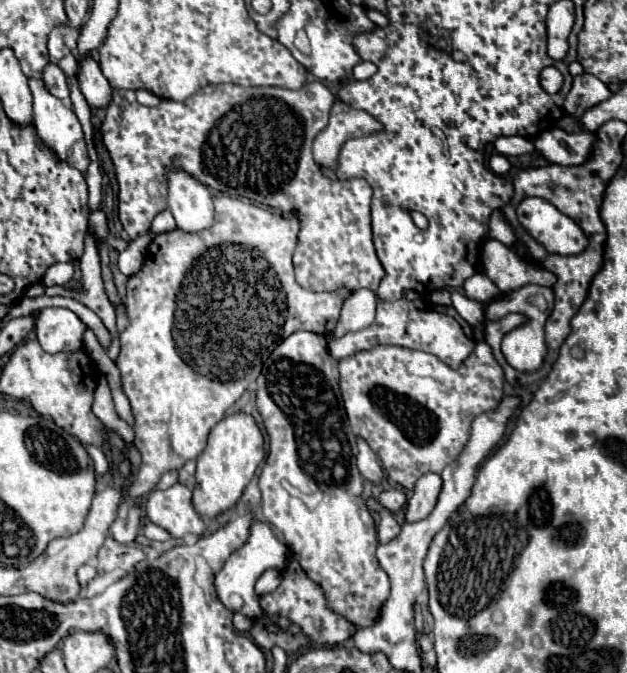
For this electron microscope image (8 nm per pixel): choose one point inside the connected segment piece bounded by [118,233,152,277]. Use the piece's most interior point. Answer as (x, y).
(130, 260)

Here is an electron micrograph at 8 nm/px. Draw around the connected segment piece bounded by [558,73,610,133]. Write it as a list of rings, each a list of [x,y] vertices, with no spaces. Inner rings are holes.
[[[578,75],[572,83],[572,89],[564,101],[564,117],[558,121],[558,127],[566,131],[576,131],[582,127],[582,113],[592,109],[610,97],[610,89],[594,75]]]

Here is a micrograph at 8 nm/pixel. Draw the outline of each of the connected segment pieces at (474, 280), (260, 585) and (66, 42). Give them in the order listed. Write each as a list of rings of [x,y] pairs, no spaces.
[[[476,273],[474,277],[470,277],[464,283],[464,293],[466,293],[466,297],[476,299],[480,303],[486,303],[486,301],[502,295],[502,291],[498,287],[494,287],[494,283],[484,273]]]
[[[268,569],[268,571],[262,573],[260,579],[256,581],[256,593],[258,593],[258,595],[272,593],[278,585],[280,585],[280,571],[278,571],[278,569]]]
[[[60,25],[54,27],[48,37],[48,53],[50,59],[62,59],[66,55],[78,57],[78,33],[80,29],[74,29],[72,25]]]

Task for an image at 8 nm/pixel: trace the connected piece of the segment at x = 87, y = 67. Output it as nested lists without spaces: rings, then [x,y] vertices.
[[[92,55],[82,57],[78,61],[78,83],[86,101],[94,107],[104,107],[112,99],[112,89],[100,69],[100,65],[92,59]]]

